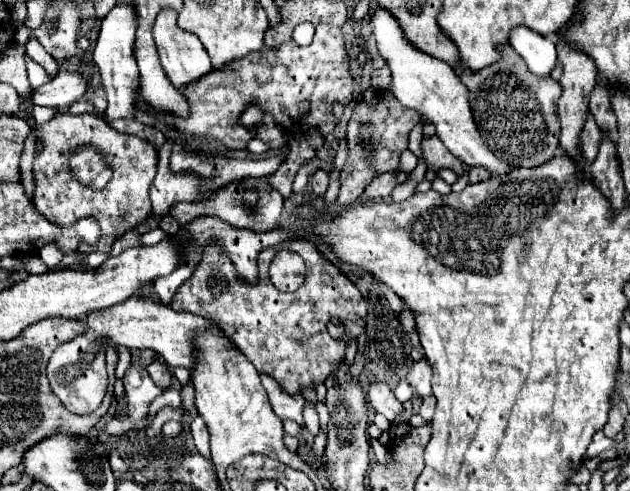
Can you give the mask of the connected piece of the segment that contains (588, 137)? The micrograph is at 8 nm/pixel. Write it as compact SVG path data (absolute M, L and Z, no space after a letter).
M588 113L588 117L586 117L586 125L582 129L580 143L582 143L582 153L584 153L586 161L592 163L598 155L598 143L602 143L602 133L600 133L598 125L594 123L592 113Z

